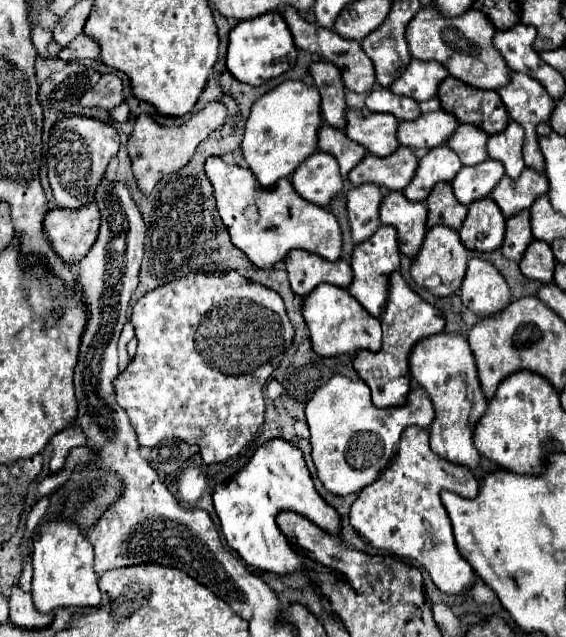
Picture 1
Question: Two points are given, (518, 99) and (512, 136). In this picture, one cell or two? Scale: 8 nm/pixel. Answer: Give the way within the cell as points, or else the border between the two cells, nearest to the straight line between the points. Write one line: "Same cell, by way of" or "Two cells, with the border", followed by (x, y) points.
Two cells, with the border (511, 119), (515, 120), (518, 124), (520, 124), (522, 128), (524, 128), (525, 138), (523, 141), (523, 157), (525, 160), (525, 167)

